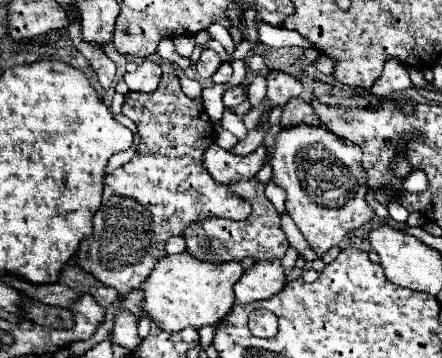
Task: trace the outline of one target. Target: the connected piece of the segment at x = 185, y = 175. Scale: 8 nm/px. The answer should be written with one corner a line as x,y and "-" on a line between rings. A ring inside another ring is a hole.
163,73
161,83
153,93
129,91
125,95
123,115
137,125
141,141
133,159
107,175
103,187
103,203
93,219
93,235
91,239
83,241
77,253
77,265
103,285
117,289
119,295
125,295
131,289
137,289
145,283
145,277
149,277
155,263
163,255
167,255
165,253
167,239
173,235
183,235
185,227
211,217
241,221
251,213
249,201
235,195
229,187
217,185
209,175
209,171
205,169
203,153
211,143
215,143
213,125
205,113
203,99
189,99
181,91
179,77
175,73

